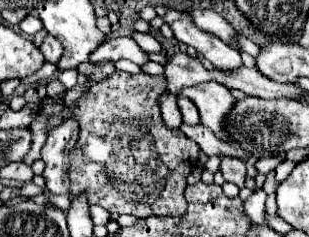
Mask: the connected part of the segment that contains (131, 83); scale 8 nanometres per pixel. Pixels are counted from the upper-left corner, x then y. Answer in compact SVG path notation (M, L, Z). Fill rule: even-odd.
M115 72L103 82L95 84L75 108L63 108L61 114L49 118L49 128L61 124L65 116L75 116L81 124L79 142L71 150L71 194L87 192L91 204L99 204L107 208L111 214L133 214L139 218L147 216L183 216L187 212L185 188L187 176L197 164L199 146L187 138L181 130L171 130L163 124L159 114L159 96L167 92L167 78L165 76L151 76L151 74L127 74Z

